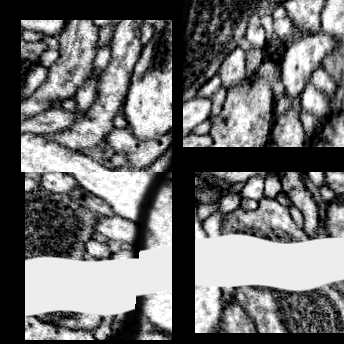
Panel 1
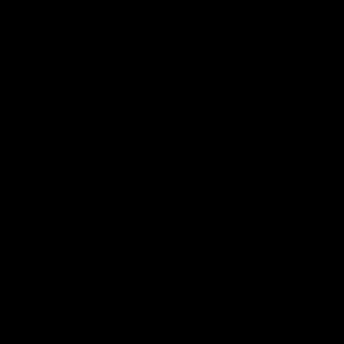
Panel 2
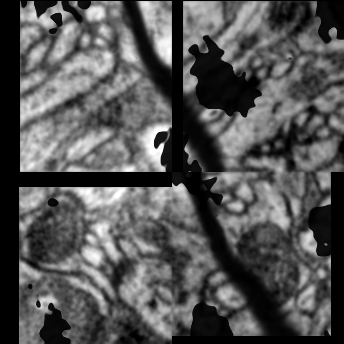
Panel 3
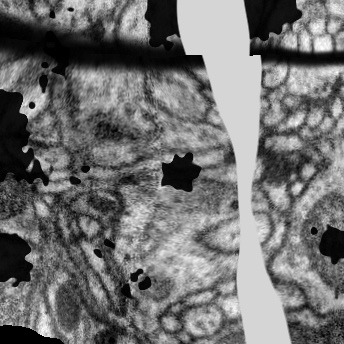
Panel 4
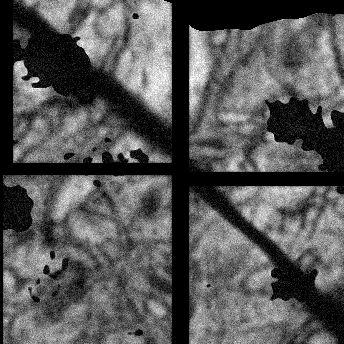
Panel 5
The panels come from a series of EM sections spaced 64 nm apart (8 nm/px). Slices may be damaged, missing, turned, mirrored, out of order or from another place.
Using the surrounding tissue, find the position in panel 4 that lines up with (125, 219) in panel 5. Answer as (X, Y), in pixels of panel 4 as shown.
(71, 145)

